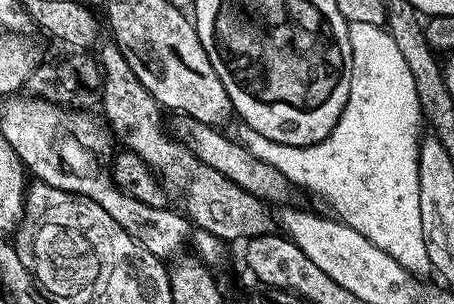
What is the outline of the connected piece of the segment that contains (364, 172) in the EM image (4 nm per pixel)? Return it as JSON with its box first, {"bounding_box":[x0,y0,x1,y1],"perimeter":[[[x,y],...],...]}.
{"bounding_box":[238,22,433,275],"perimeter":[[[351,22],[348,27],[348,38],[350,39],[350,47],[352,48],[352,78],[350,79],[350,95],[346,107],[342,111],[342,115],[338,119],[338,123],[334,127],[332,134],[325,141],[319,141],[316,145],[283,145],[282,143],[274,143],[274,139],[266,139],[266,135],[258,135],[253,133],[251,129],[241,128],[238,134],[238,140],[250,151],[250,155],[254,155],[258,159],[262,159],[262,163],[270,163],[270,167],[274,167],[278,171],[282,171],[282,175],[288,180],[289,186],[305,189],[308,193],[313,193],[316,197],[321,197],[326,204],[329,205],[331,212],[335,214],[339,220],[344,221],[350,227],[354,227],[354,231],[358,231],[366,237],[374,245],[390,255],[402,267],[406,267],[406,271],[423,275],[423,273],[431,274],[433,272],[430,263],[430,255],[426,251],[426,243],[424,242],[424,232],[422,231],[422,211],[420,210],[420,179],[418,177],[418,159],[420,158],[420,143],[422,140],[422,132],[420,133],[420,121],[422,125],[422,108],[420,106],[420,96],[414,87],[414,75],[410,75],[410,67],[406,63],[406,59],[402,59],[402,51],[398,51],[398,47],[394,44],[394,39],[389,35],[387,28],[375,25],[374,23],[358,23]]]}

